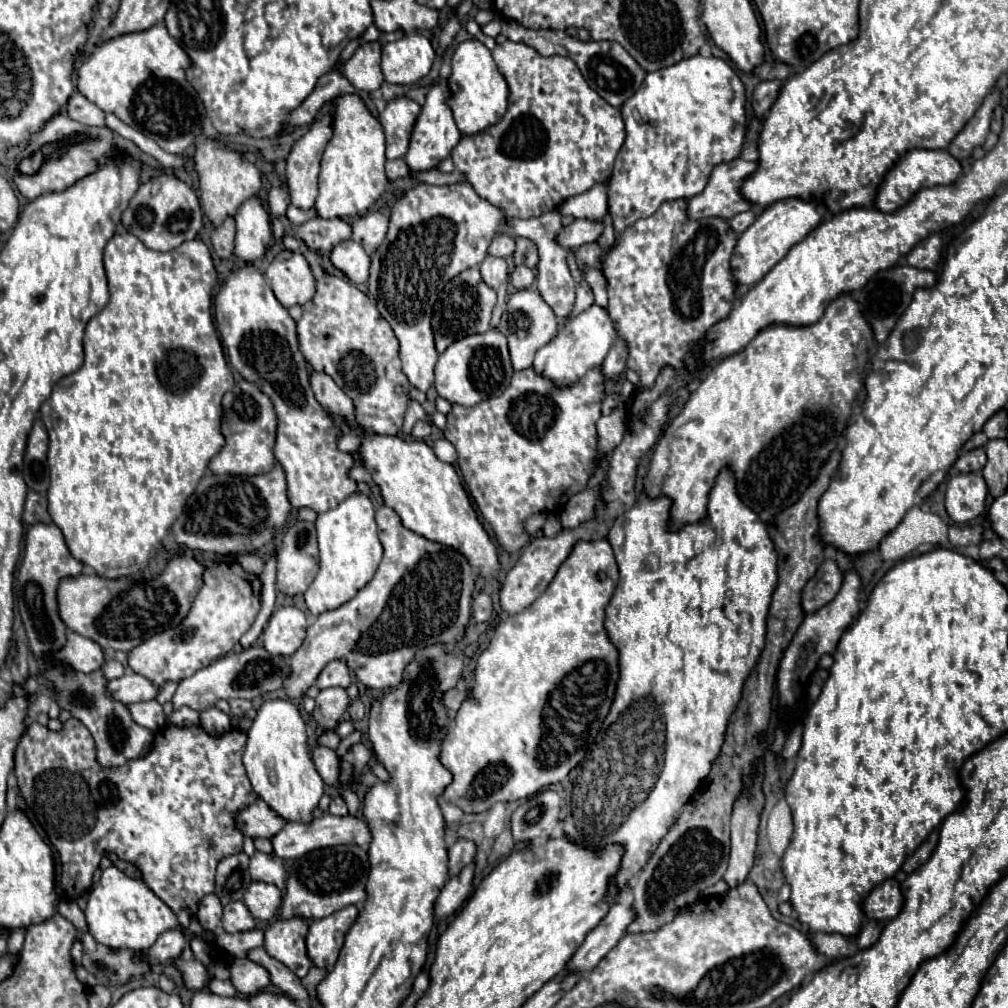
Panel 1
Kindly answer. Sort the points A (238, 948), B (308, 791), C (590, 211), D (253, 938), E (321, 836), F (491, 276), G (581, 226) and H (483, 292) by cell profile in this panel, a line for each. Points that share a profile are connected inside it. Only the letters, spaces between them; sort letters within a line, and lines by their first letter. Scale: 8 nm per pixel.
A D
B
C
E
F
G
H

